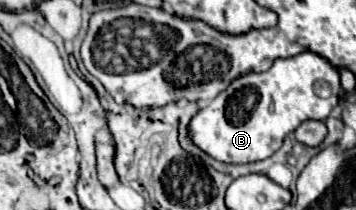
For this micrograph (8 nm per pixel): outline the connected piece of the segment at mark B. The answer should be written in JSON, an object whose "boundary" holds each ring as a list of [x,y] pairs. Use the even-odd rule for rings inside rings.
{"boundary":[[[302,52],[302,54],[296,54],[296,56],[286,58],[286,60],[276,60],[276,62],[272,64],[272,68],[266,70],[266,72],[250,72],[250,74],[246,74],[246,76],[236,78],[224,92],[220,92],[212,102],[208,102],[208,104],[190,120],[190,124],[188,124],[188,136],[190,136],[190,140],[194,142],[194,146],[198,146],[204,154],[212,156],[212,158],[218,160],[218,162],[226,162],[226,164],[250,164],[250,162],[258,162],[258,160],[270,158],[270,156],[282,146],[284,138],[286,138],[288,134],[292,134],[304,120],[326,120],[326,118],[330,116],[330,112],[334,110],[334,106],[338,104],[338,94],[340,94],[340,76],[338,76],[338,70],[332,68],[322,56],[312,54],[312,52]],[[314,86],[322,86],[322,96],[316,94]]]}

